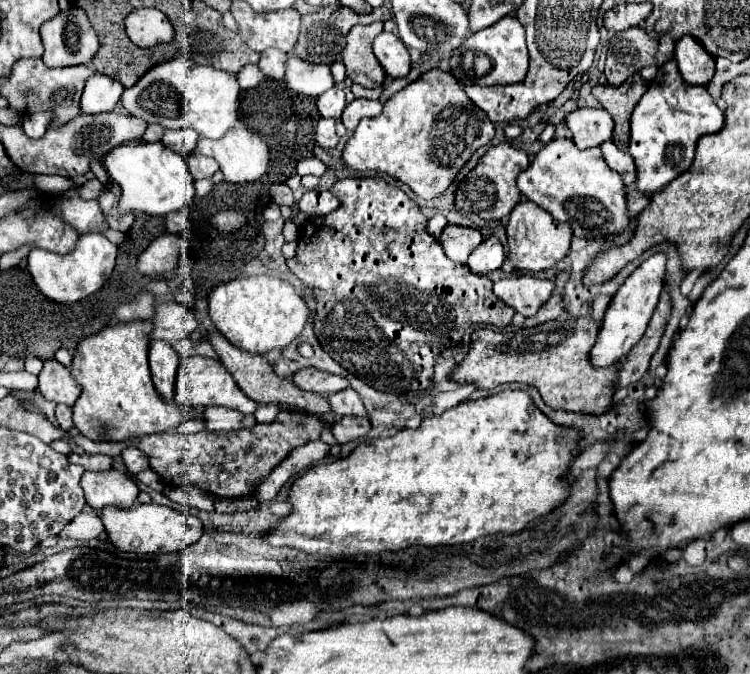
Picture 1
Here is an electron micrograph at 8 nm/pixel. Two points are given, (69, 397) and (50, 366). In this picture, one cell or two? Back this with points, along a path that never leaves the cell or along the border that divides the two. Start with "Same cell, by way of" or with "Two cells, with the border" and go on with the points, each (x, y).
Same cell, by way of (57, 367)

